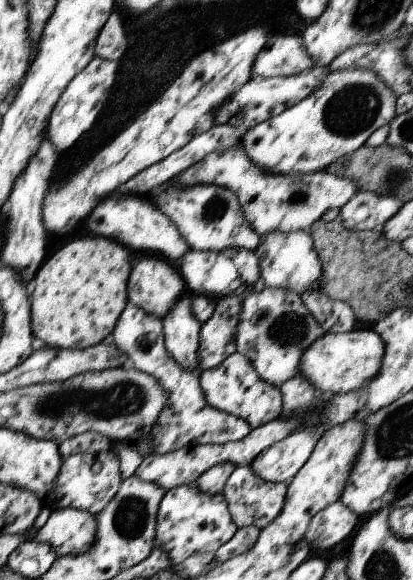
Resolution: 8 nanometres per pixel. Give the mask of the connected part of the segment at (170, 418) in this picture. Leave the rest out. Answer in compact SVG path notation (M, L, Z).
M130 303L125 309L126 311L120 314L112 332L115 346L127 355L130 366L154 376L158 383L169 391L166 407L161 411L157 422L151 429L149 442L153 452L167 454L192 444L225 444L244 439L251 430L246 420L213 408L205 400L199 376L178 365L166 351L163 319L139 311L135 305Z

